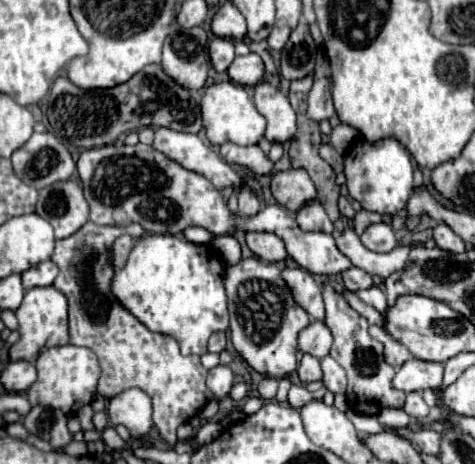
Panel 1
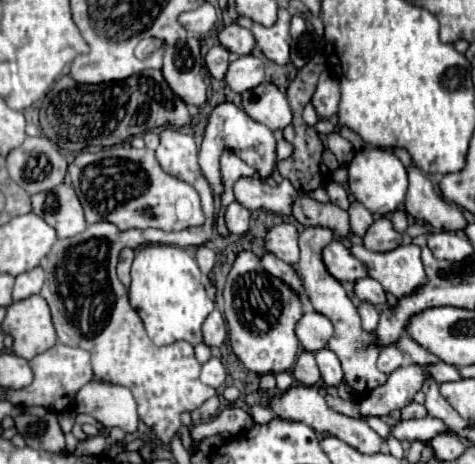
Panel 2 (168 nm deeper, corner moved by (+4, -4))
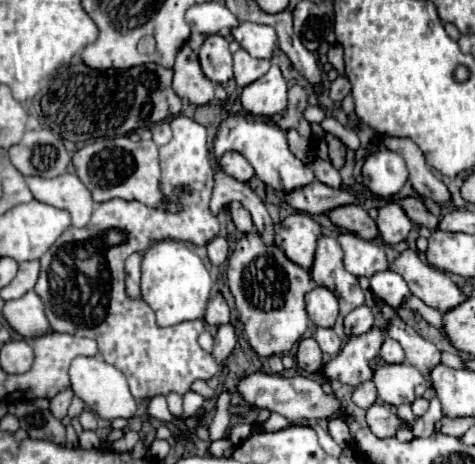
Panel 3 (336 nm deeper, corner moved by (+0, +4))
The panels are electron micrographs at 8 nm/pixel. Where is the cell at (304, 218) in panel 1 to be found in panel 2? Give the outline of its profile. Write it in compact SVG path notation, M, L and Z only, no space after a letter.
M324 226L304 228L300 232L300 240L298 240L298 244L300 244L298 270L300 270L302 282L304 282L306 294L312 302L312 308L332 320L334 336L330 338L328 348L338 356L338 360L342 364L342 370L344 370L344 380L356 392L356 400L360 400L368 392L372 392L374 388L384 384L384 380L388 380L388 376L376 368L376 360L378 360L378 354L382 350L382 344L378 342L378 336L370 334L370 332L364 332L364 328L360 324L360 316L356 312L356 306L346 296L346 290L342 288L342 284L336 278L332 278L322 264L320 252L332 240L334 240L334 232L330 228L324 228Z

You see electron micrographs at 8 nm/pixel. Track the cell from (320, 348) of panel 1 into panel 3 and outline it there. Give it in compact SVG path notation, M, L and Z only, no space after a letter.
M314 286L306 296L306 310L316 326L332 328L338 318L338 298L330 288Z

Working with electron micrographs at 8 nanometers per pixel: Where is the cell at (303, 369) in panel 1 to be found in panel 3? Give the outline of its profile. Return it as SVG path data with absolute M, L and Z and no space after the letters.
M302 338L300 346L298 346L298 354L296 354L298 366L310 374L314 374L320 368L322 362L322 350L316 344L314 338Z

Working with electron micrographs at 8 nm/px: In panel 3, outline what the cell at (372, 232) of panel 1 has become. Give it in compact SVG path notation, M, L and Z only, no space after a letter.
M398 202L384 204L378 212L376 224L378 224L382 240L390 246L402 242L408 236L408 232L412 230L412 222Z

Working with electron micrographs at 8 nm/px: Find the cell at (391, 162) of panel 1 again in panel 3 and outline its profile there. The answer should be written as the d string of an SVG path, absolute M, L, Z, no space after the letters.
M378 150L370 154L362 168L364 186L376 196L394 196L408 180L404 158L392 150Z

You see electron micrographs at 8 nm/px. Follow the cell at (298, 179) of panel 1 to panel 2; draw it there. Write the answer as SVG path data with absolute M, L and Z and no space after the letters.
M300 194L292 202L292 216L304 226L326 226L336 236L346 236L350 232L348 212L340 210L336 204L316 202L308 194Z

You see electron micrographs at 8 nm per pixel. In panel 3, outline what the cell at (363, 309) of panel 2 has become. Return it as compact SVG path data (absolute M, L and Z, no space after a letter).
M360 306L356 310L352 310L346 318L344 318L344 332L346 336L358 336L364 334L372 328L374 322L374 314L368 306Z

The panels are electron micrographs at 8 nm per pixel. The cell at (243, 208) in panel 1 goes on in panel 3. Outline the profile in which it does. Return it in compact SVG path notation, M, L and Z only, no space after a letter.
M232 202L232 204L230 204L230 216L232 216L234 226L236 226L240 232L252 232L252 230L254 230L252 216L250 216L250 212L248 212L240 202Z

